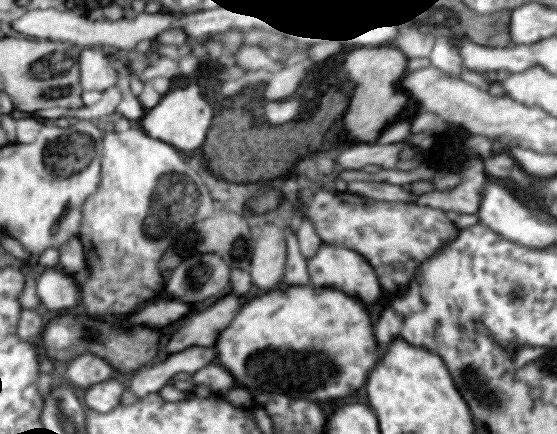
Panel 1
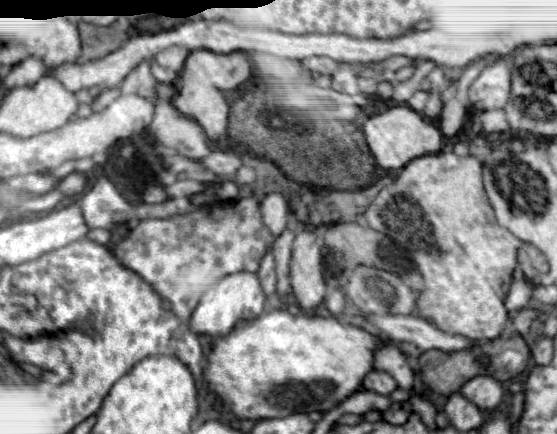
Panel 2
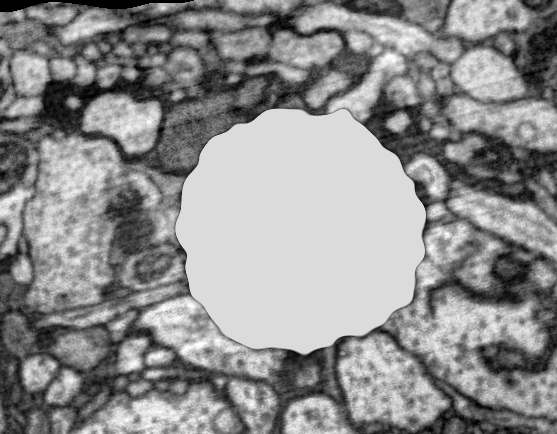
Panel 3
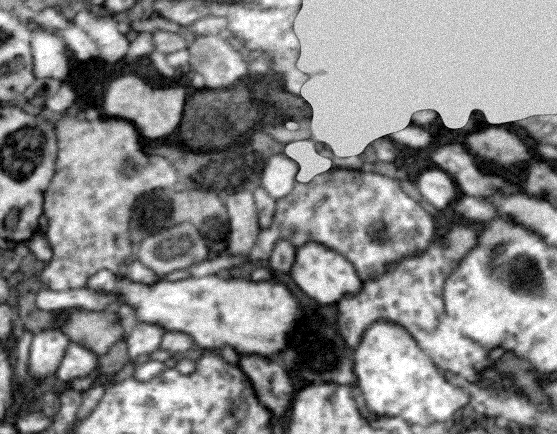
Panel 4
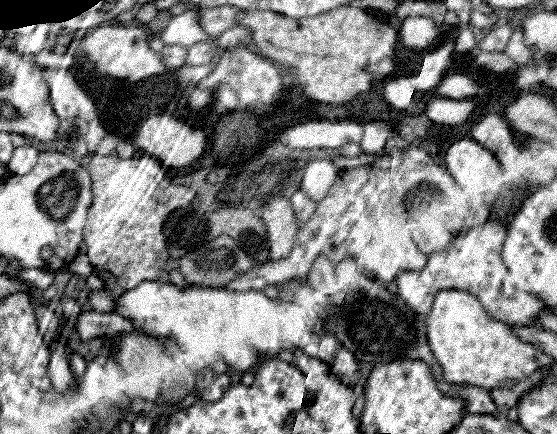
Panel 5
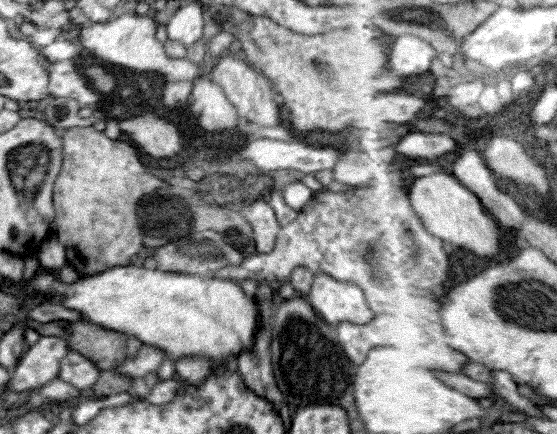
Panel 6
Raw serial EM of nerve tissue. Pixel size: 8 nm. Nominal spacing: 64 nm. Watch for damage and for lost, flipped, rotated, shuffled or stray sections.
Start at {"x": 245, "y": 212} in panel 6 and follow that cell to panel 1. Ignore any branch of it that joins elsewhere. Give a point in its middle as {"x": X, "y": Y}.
{"x": 270, "y": 254}

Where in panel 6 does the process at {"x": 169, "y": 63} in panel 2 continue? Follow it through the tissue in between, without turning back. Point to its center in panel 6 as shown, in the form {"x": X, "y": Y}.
{"x": 412, "y": 56}

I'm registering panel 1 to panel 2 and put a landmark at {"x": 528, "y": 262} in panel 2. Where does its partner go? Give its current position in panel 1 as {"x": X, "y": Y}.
{"x": 67, "y": 226}

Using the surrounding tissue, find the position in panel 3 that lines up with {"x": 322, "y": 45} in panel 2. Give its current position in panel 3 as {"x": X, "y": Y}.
{"x": 201, "y": 18}

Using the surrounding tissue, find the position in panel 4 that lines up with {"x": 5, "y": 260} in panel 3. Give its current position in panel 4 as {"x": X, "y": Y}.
{"x": 24, "y": 237}

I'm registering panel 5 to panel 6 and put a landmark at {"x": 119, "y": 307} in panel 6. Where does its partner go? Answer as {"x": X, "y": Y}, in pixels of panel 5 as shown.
{"x": 153, "y": 316}

